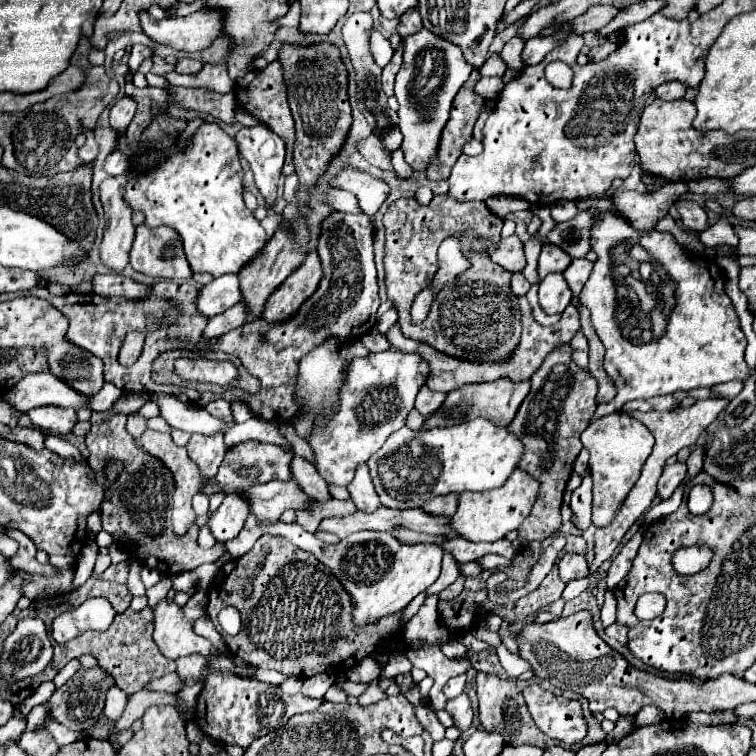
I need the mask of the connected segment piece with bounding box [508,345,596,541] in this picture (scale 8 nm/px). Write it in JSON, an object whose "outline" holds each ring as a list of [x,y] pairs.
{"outline":[[[560,345],[546,355],[546,361],[542,367],[538,367],[530,383],[530,393],[508,429],[522,441],[526,449],[522,461],[518,461],[518,469],[526,469],[526,473],[538,477],[540,483],[538,501],[534,501],[530,517],[526,517],[526,521],[522,521],[518,527],[518,535],[528,541],[544,541],[556,533],[562,521],[560,505],[566,481],[572,475],[574,459],[582,449],[580,433],[586,429],[586,425],[590,425],[590,419],[596,411],[596,379],[572,361],[570,345]]]}

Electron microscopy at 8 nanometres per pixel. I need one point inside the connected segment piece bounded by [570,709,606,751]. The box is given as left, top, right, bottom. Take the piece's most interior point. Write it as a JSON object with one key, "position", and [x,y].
{"position":[595,734]}

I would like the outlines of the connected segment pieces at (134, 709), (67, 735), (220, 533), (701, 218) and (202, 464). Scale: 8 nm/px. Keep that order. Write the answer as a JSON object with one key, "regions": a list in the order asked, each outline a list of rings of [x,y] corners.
{"regions":[[[[146,691],[134,693],[128,701],[126,711],[122,713],[120,721],[116,723],[116,729],[118,731],[128,729],[152,705],[174,705],[174,707],[178,707],[178,693],[146,693]]],[[[52,717],[46,721],[46,729],[48,729],[48,731],[50,731],[50,735],[56,739],[56,743],[58,743],[58,745],[70,745],[70,743],[74,743],[74,741],[82,739],[82,735],[80,735],[80,733],[74,733],[74,731],[70,731],[70,729],[62,727],[62,725],[60,725],[60,723],[56,723]]],[[[230,493],[222,501],[218,511],[208,519],[208,529],[210,529],[212,537],[220,543],[234,539],[240,533],[240,529],[244,527],[248,511],[250,511],[250,507],[244,501],[244,497],[238,493]]],[[[678,199],[674,205],[676,205],[678,213],[680,213],[684,229],[688,229],[688,231],[704,231],[706,229],[706,223],[708,223],[706,211],[696,201]]],[[[194,435],[188,441],[188,457],[198,465],[200,475],[202,475],[202,487],[200,493],[204,495],[214,495],[214,493],[224,493],[228,495],[226,489],[222,489],[216,481],[214,475],[218,473],[218,467],[224,459],[224,453],[228,447],[224,445],[224,437],[204,437],[204,435]]]]}

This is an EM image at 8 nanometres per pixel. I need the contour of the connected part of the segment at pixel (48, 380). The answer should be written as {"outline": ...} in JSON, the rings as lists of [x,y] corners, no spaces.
{"outline":[[[52,373],[26,375],[22,377],[22,381],[18,381],[18,385],[14,385],[14,389],[4,393],[2,397],[8,405],[16,407],[22,413],[38,405],[56,405],[56,407],[62,405],[62,407],[82,409],[86,407],[86,401],[90,399],[70,389],[70,385],[60,381]]]}

